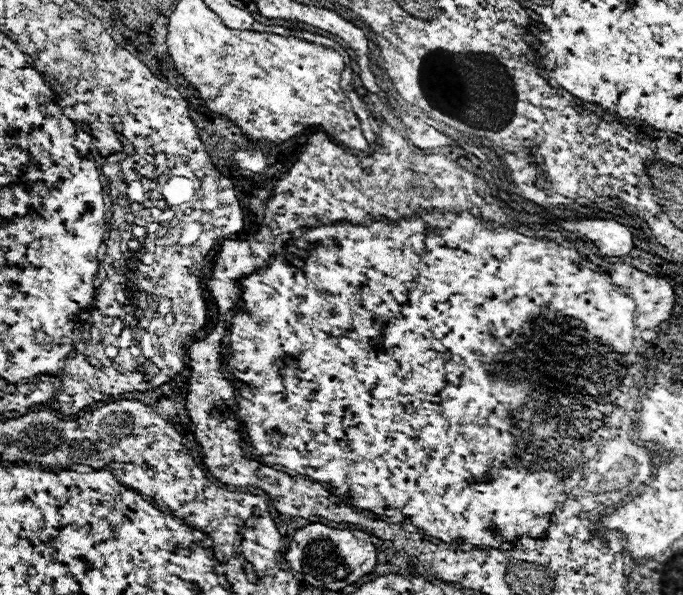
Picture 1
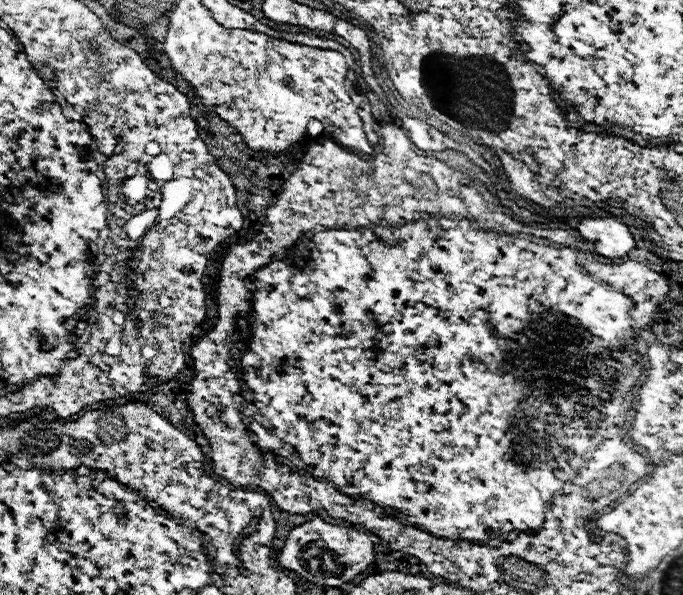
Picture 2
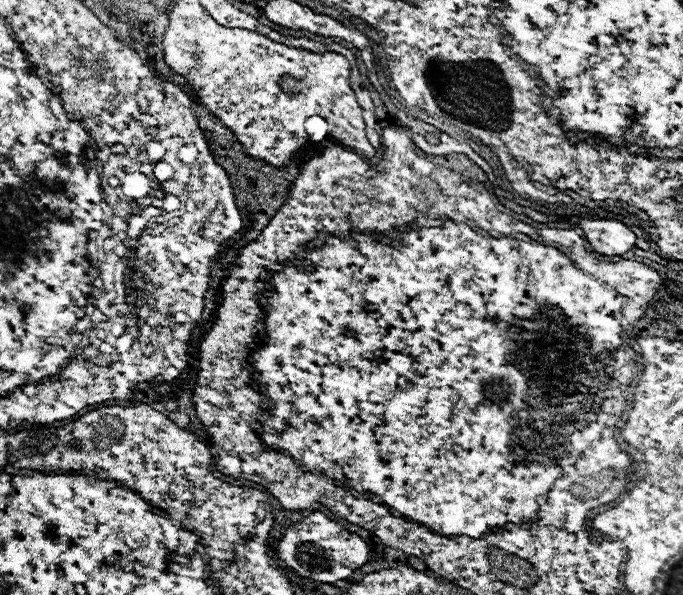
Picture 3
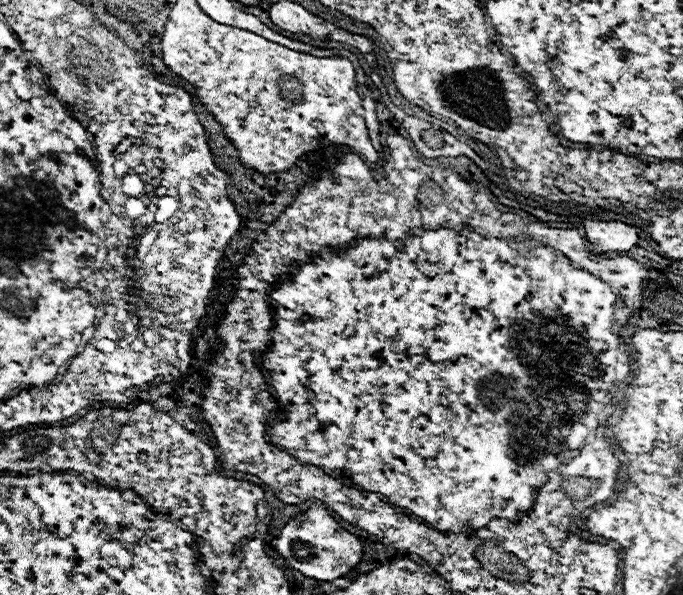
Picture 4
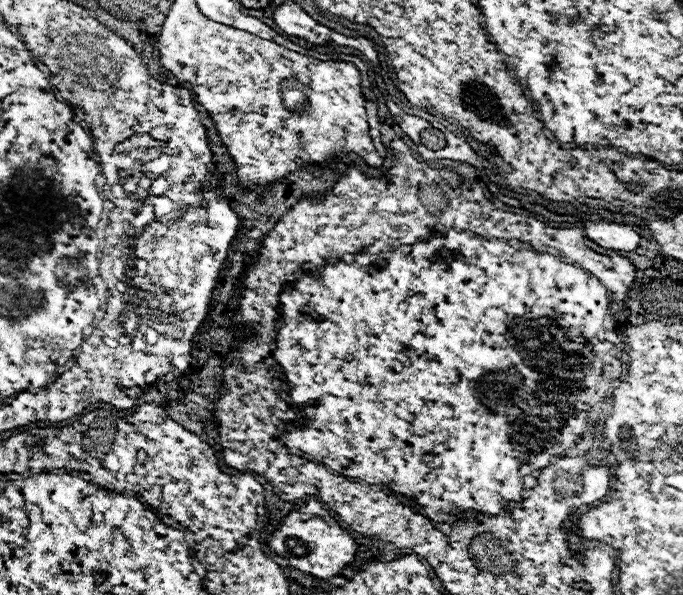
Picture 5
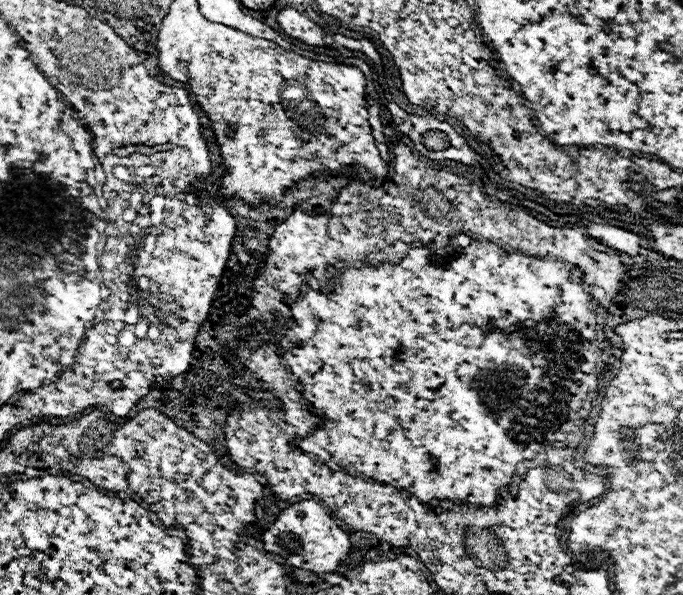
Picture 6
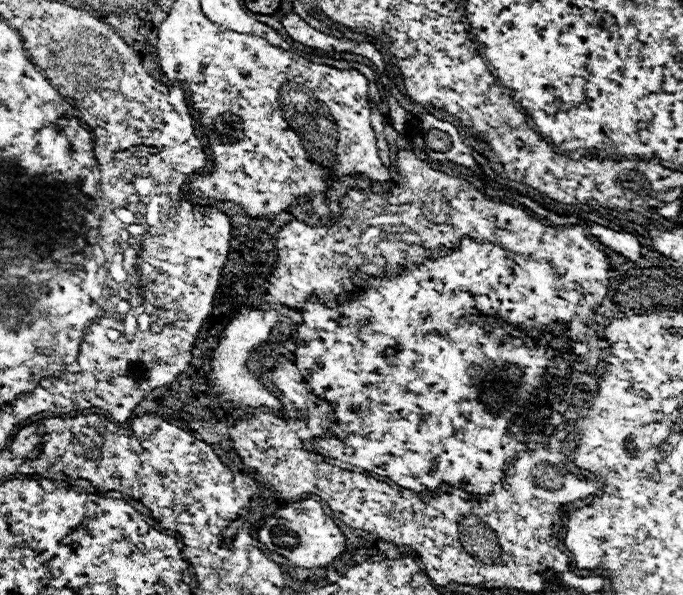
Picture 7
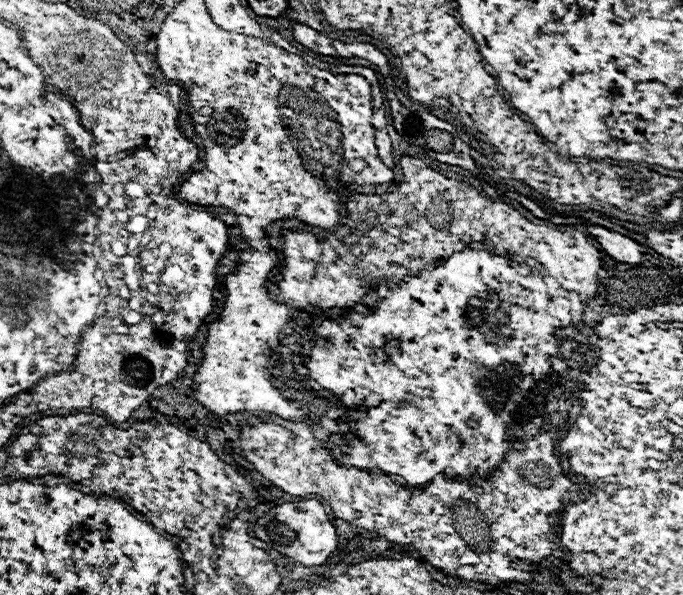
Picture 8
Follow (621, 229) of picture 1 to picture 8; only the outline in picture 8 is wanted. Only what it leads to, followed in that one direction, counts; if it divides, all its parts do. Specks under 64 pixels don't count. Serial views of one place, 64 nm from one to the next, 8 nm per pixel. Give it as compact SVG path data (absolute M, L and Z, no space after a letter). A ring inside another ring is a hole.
M588 224L586 226L588 234L592 234L604 248L604 252L608 256L612 256L614 260L618 262L626 262L626 264L638 264L642 254L640 254L640 244L624 234L618 234L618 232L612 232L604 226L598 226L598 224Z

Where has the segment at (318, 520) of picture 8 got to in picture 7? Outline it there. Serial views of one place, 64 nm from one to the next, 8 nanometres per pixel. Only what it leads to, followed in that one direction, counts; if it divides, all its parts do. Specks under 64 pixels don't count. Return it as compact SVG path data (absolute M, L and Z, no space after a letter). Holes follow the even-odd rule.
M308 498L280 508L270 516L258 530L258 540L272 552L286 556L292 564L300 568L324 568L334 562L334 558L344 550L346 538L334 520L324 512L322 504Z

